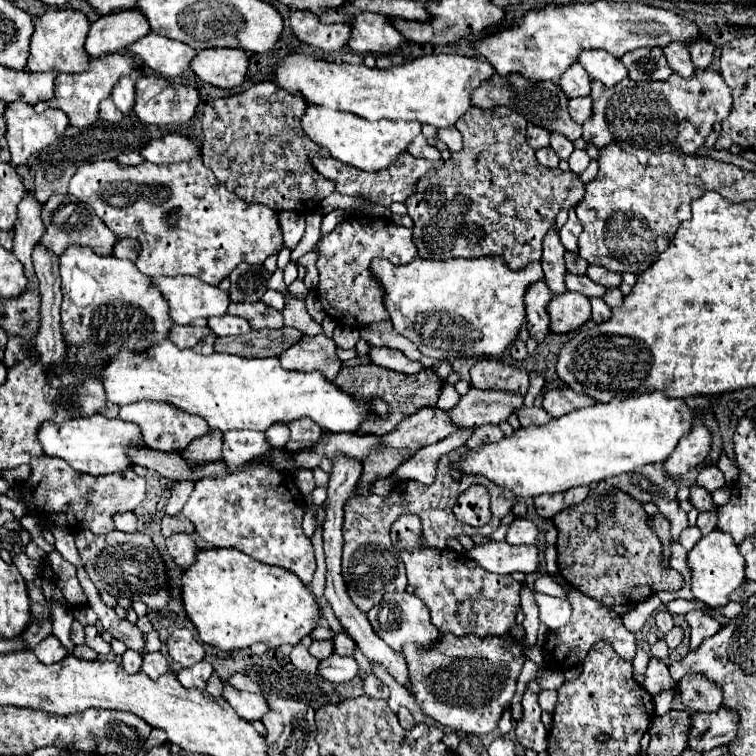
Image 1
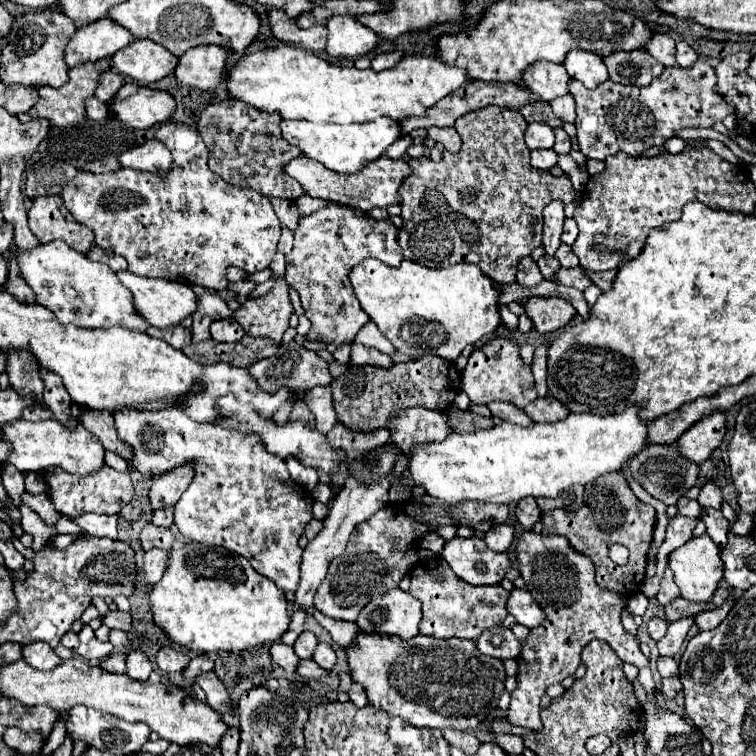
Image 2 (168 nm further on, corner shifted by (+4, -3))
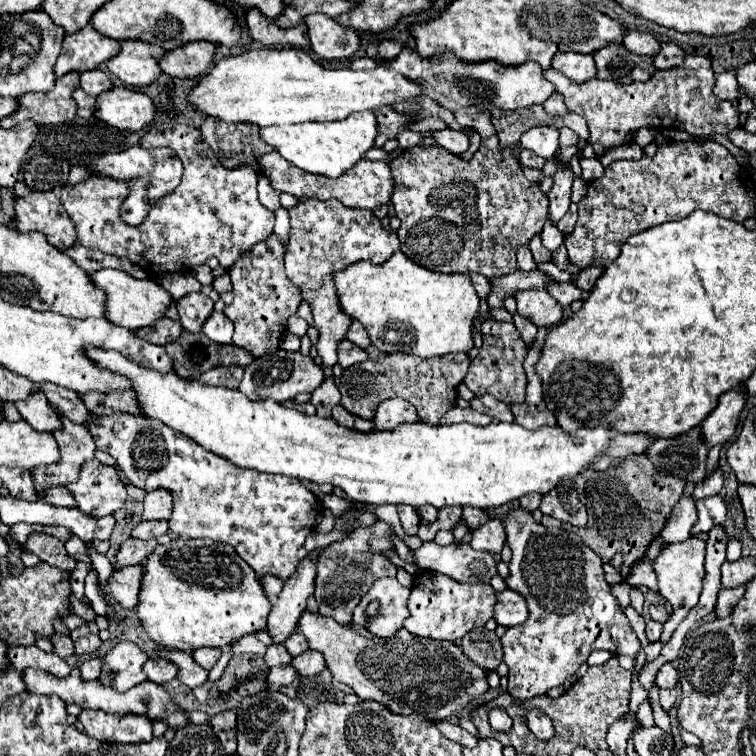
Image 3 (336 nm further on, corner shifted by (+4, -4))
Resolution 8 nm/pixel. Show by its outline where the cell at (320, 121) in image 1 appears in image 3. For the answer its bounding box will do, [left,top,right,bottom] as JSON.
[260,112,378,178]

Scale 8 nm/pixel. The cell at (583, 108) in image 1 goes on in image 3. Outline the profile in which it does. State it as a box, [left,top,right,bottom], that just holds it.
[542,92,568,116]

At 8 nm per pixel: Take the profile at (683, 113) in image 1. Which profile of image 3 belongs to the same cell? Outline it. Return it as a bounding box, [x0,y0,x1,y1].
[544,54,738,156]

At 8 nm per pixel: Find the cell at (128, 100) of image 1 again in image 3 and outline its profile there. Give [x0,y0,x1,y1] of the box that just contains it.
[80,68,112,96]

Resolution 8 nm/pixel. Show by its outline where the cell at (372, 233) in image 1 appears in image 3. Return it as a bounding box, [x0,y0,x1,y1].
[284,200,400,366]

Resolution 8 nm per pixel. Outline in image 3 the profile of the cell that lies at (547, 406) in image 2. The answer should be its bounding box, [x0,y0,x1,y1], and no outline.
[510,404,556,428]

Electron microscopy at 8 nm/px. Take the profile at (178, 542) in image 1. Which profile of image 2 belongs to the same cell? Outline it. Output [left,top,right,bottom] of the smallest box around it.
[144,549,168,585]

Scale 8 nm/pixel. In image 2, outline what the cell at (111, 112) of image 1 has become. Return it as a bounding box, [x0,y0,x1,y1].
[86,97,108,121]

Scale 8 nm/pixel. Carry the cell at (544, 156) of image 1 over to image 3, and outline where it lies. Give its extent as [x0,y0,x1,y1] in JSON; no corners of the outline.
[520,150,546,170]

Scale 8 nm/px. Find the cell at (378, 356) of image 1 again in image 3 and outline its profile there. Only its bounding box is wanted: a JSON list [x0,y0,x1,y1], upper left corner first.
[338,340,370,368]

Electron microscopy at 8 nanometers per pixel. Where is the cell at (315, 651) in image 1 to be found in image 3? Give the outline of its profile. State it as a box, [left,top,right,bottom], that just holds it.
[286,632,308,656]

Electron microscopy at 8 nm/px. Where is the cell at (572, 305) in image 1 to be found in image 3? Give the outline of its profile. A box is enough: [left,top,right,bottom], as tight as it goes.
[516,290,562,328]

